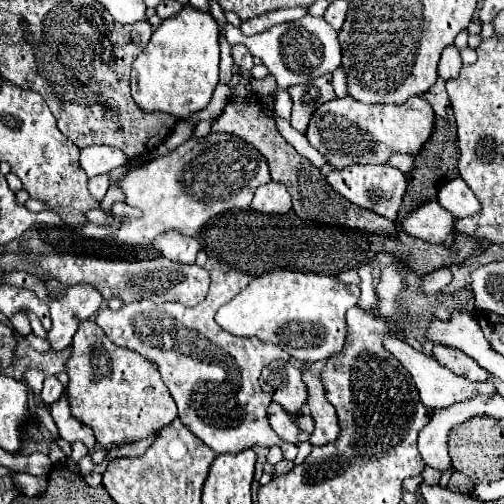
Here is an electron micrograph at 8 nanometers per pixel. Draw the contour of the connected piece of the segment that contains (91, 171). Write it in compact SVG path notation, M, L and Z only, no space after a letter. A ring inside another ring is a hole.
M109 145L85 147L85 149L81 149L81 157L79 157L79 163L81 163L83 171L87 173L87 177L109 173L111 169L121 167L125 161L127 161L125 153L121 153L121 149L109 147Z

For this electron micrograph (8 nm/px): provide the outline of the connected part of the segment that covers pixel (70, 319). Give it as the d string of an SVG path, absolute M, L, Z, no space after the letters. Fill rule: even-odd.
M77 285L69 287L61 301L49 304L52 327L47 337L51 347L55 351L67 349L73 341L73 335L77 333L79 323L91 319L97 313L101 301L103 299L97 289L91 289L91 285Z

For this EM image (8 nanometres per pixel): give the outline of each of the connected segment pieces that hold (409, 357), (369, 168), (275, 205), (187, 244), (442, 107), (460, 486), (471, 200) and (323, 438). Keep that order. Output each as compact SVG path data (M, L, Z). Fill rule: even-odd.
M385 335L385 337L383 337L383 347L385 347L385 351L389 351L391 355L395 355L395 357L401 361L401 365L411 373L411 377L413 377L413 381L415 381L415 385L417 385L417 389L419 389L421 401L423 401L423 405L429 407L429 409L449 407L449 405L453 405L453 403L457 403L457 401L473 399L473 397L481 395L481 393L491 393L491 391L495 391L495 387L493 387L491 381L485 381L485 383L481 383L481 385L473 385L471 381L465 381L463 377L457 377L455 373L449 373L449 369L445 369L443 365L439 365L439 363L435 361L435 357L429 357L429 355L423 355L423 353L415 351L413 347L409 347L407 343L403 343L401 339L397 339L397 337L393 337L393 335Z
M351 165L351 167L343 167L343 169L333 169L327 175L327 181L347 201L361 205L363 209L371 209L377 215L383 215L393 221L399 213L399 207L401 207L405 189L407 189L407 177L391 165Z
M271 181L267 185L261 185L255 191L255 197L251 201L251 207L259 213L289 213L291 211L291 195L283 183Z
M165 233L165 237L159 237L157 241L153 241L153 247L163 257L177 263L185 263L185 265L193 265L201 249L195 237L185 237L181 233Z
M437 79L437 83L433 85L433 89L429 89L429 93L423 93L421 97L425 97L425 101L431 103L431 107L435 109L435 113L439 117L447 117L449 97L447 97L447 91L445 91L445 81Z
M455 471L452 474L447 487L451 491L455 491L458 493L471 493L472 494L474 491L475 485L469 477ZM463 489L467 489L467 490L463 490Z
M453 179L449 181L449 185L441 187L437 201L453 217L475 217L481 213L479 199L473 195L463 179Z
M303 367L301 377L303 377L305 387L307 387L307 405L311 409L313 421L315 421L315 431L309 437L309 443L311 445L327 445L329 441L337 439L337 433L339 433L335 409L325 397L325 387L321 383L319 373Z

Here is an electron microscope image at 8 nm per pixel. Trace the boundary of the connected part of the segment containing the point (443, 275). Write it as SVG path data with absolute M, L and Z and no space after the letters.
M443 265L431 273L427 273L423 277L423 283L421 283L421 291L425 295L431 295L431 293L437 293L441 289L445 289L449 283L453 281L453 275L451 275L451 265Z

